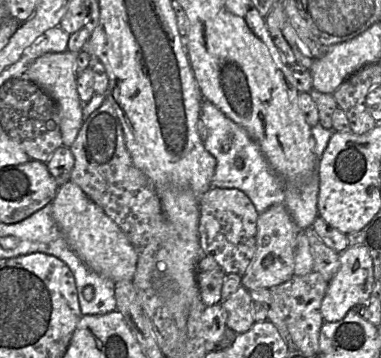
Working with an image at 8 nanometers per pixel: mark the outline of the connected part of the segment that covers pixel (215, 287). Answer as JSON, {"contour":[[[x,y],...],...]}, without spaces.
{"contour":[[[206,256],[200,258],[196,266],[196,282],[203,304],[221,304],[220,293],[226,275],[214,259]]]}

